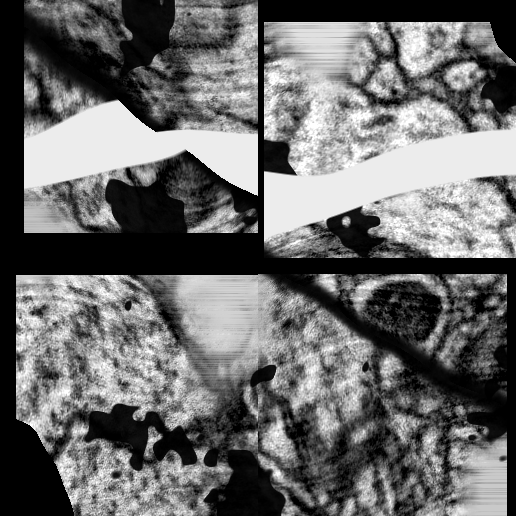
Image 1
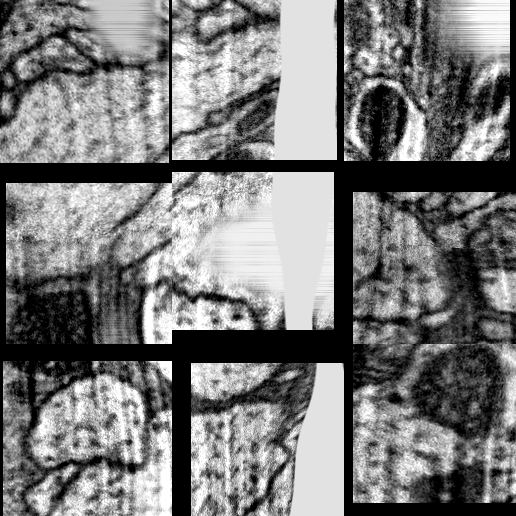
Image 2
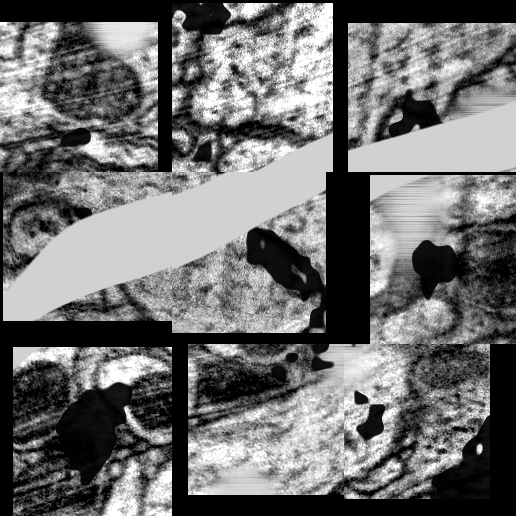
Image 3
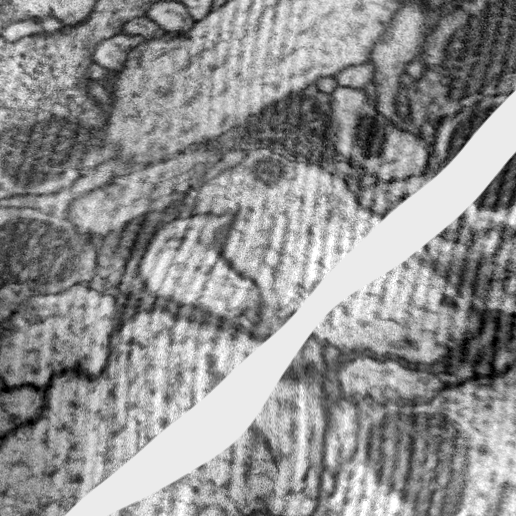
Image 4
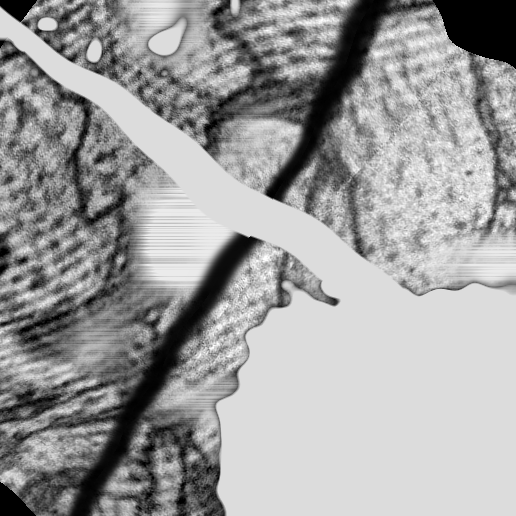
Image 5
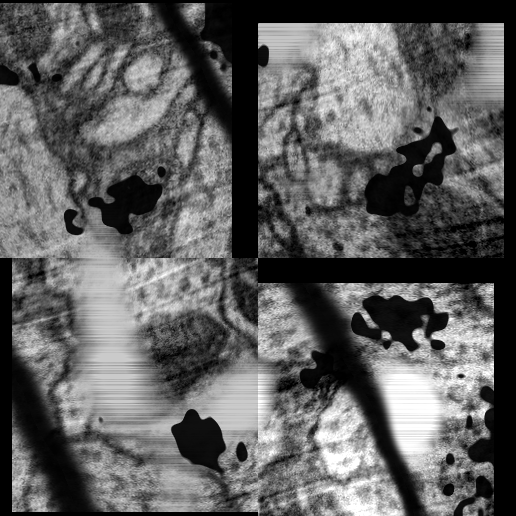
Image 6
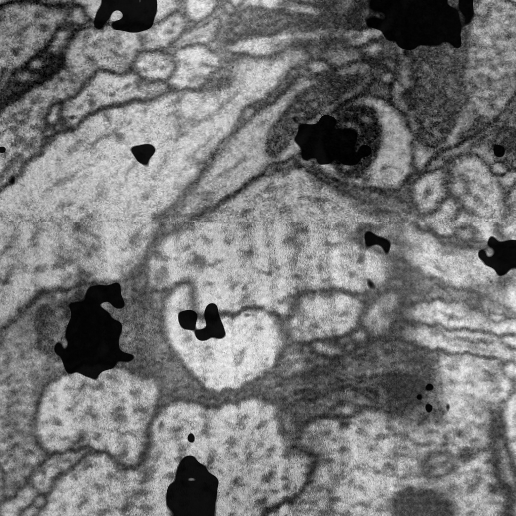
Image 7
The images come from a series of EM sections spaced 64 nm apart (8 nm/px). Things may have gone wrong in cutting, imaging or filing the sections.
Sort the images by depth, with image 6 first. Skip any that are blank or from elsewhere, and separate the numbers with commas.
6, 4, 3, 1, 2, 5, 7

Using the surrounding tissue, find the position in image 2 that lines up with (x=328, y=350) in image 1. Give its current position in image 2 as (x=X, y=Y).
(x=404, y=260)

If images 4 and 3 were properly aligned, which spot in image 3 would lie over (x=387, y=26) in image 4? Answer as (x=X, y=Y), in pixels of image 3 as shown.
(x=140, y=505)

